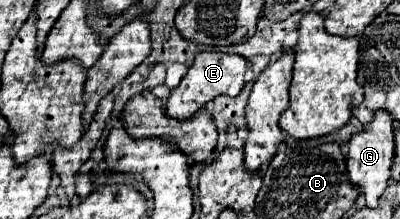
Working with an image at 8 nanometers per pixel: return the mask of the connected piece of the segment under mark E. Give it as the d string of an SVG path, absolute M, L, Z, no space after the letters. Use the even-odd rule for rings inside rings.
M199 52L187 70L185 78L177 88L171 90L171 96L167 100L167 114L171 118L189 118L197 110L201 110L209 100L213 100L219 94L237 96L241 88L245 86L245 70L247 60L239 54L225 54L225 52Z

